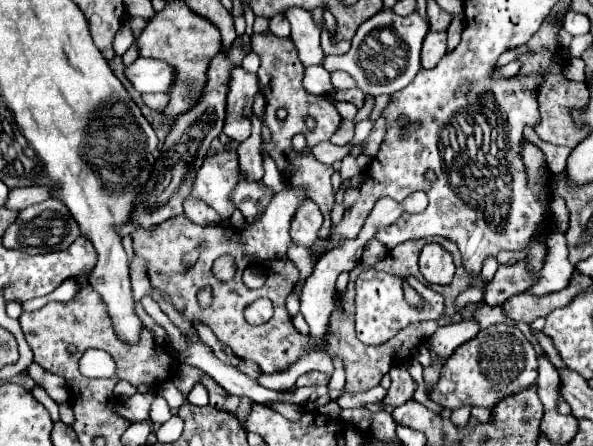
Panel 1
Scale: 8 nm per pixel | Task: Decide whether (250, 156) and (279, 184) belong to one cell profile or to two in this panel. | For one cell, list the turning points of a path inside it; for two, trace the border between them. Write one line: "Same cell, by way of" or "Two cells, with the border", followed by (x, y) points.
Two cells, with the border (261, 182), (264, 176), (263, 158), (261, 154), (263, 151)

